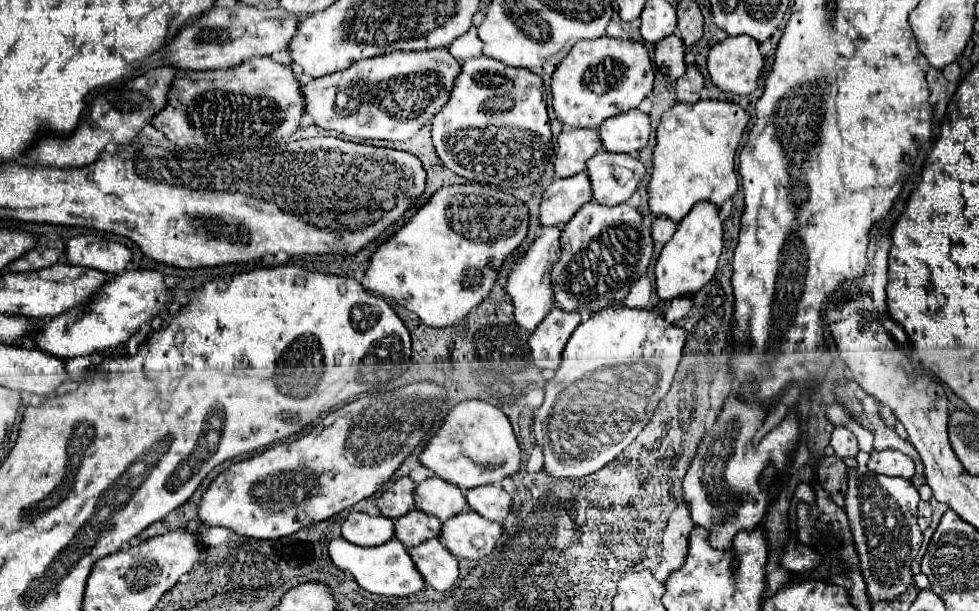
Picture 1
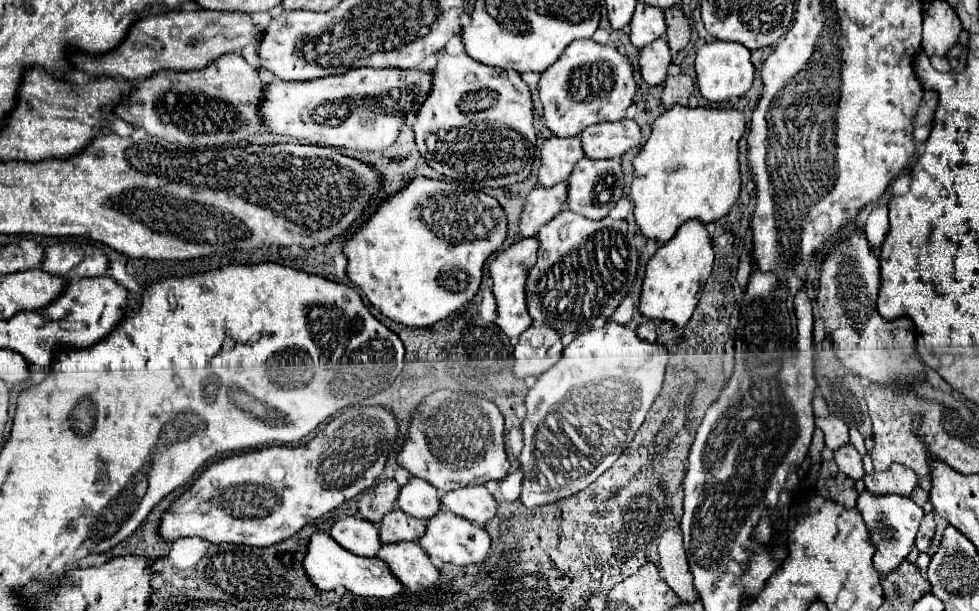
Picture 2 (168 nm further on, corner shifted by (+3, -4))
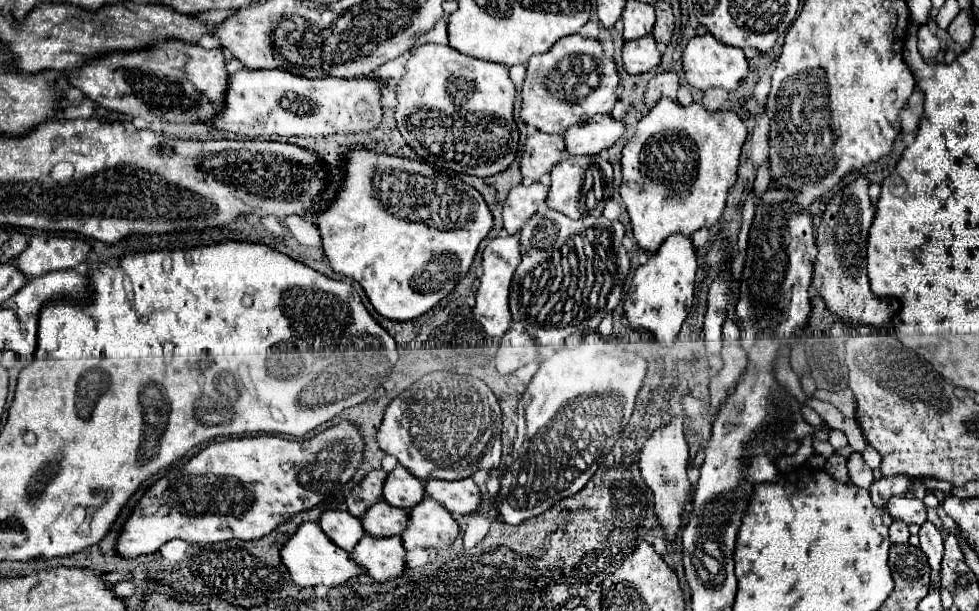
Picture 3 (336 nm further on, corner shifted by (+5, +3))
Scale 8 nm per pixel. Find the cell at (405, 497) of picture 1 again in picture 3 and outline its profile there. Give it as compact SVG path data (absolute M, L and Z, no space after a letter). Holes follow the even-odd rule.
M377 468L377 470L371 470L351 492L349 496L345 498L345 504L347 504L347 512L353 514L353 516L363 516L365 510L369 506L373 506L375 502L381 500L381 488L383 488L383 482L387 478L387 472L383 468Z

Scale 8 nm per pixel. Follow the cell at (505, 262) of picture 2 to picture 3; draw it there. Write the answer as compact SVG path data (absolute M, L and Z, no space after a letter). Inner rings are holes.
M519 234L513 236L497 236L489 240L489 244L483 250L483 274L479 278L479 288L475 294L475 306L471 306L473 318L483 326L483 330L493 336L501 338L509 326L511 326L511 312L509 312L509 284L511 276L519 264Z

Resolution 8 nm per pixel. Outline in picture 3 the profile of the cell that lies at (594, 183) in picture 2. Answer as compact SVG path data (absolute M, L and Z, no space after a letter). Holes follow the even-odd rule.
M565 156L553 170L551 170L551 210L559 210L569 218L583 218L585 214L601 216L605 208L605 200L611 198L611 182L613 182L613 168L601 156Z

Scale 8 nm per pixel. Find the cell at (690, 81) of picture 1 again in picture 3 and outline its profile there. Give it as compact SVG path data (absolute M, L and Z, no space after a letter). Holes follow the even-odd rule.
M663 72L663 74L655 74L645 90L645 104L653 106L661 96L667 96L671 100L675 100L675 92L679 88L679 78L675 72Z

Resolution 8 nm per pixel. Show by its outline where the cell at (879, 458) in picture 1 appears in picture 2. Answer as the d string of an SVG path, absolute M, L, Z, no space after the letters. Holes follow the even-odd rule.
M891 465L885 471L875 471L871 475L863 477L865 489L871 493L899 493L899 495L911 495L917 487L917 475L903 465Z

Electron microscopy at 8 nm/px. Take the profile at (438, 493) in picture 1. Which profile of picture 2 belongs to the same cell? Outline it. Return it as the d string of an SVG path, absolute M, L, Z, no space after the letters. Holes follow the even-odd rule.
M415 477L405 487L401 487L397 503L401 511L405 511L411 517L423 519L423 521L433 517L433 513L437 513L443 507L437 489L429 485L427 481L421 481Z

